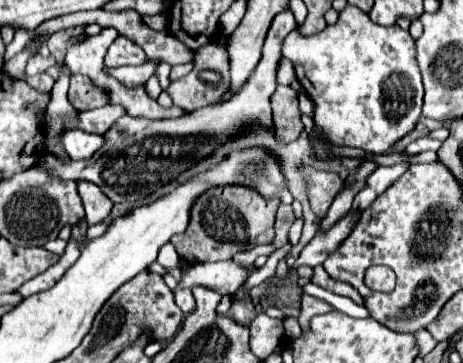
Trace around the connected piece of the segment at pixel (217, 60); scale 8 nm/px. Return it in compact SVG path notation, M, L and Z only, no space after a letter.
M208 43L200 51L194 53L194 69L188 77L182 77L178 81L172 81L166 89L166 93L172 97L174 105L180 107L186 113L192 113L200 107L218 103L228 93L230 83L230 67L228 67L228 51L222 43Z

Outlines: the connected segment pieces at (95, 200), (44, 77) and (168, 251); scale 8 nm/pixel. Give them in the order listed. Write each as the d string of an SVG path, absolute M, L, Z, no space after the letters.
M76 181L76 185L78 185L78 193L82 195L82 201L84 201L88 227L102 223L110 215L114 203L100 191L98 185L94 185L90 181Z
M46 72L34 76L28 76L26 81L27 83L32 83L34 88L43 93L49 93L55 83L55 80Z
M167 243L161 247L157 262L168 270L179 268L179 255L176 253L176 250L171 243Z

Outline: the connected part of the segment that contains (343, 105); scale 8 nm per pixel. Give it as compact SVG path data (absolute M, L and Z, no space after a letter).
M348 5L340 13L338 23L328 25L322 33L304 37L298 33L298 29L294 29L284 39L282 53L292 63L298 81L302 83L302 87L316 105L314 127L322 143L358 147L368 153L384 153L396 141L414 131L422 113L424 87L416 63L414 39L410 37L408 31L400 29L398 25L392 27L376 25L364 11Z

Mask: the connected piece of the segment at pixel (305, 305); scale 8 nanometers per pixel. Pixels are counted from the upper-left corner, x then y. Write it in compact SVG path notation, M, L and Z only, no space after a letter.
M303 294L300 313L297 317L301 329L303 331L308 331L310 319L314 315L328 313L330 310L332 311L333 308L326 302L316 299L308 294Z

